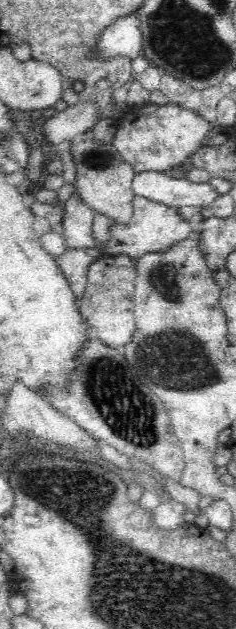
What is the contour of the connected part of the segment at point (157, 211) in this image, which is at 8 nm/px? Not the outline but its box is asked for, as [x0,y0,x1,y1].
[102,196,191,260]

